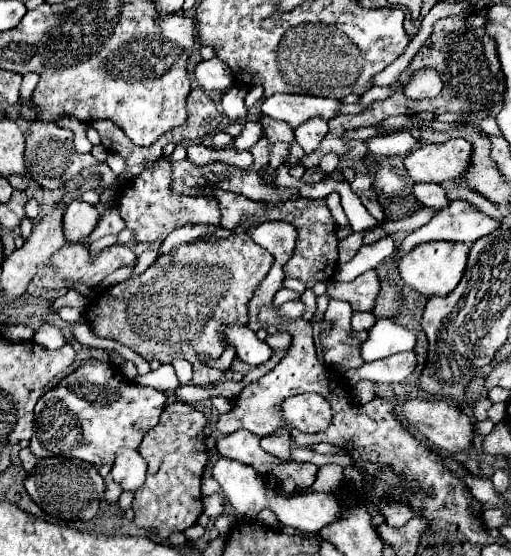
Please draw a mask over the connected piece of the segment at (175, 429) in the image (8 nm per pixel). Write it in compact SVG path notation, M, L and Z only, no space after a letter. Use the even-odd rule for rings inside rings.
M174 401L162 411L160 423L140 443L138 451L148 461L148 477L132 501L134 523L138 527L156 529L162 539L168 539L172 533L182 533L196 525L202 513L200 481L208 463L208 449L204 445L206 425L208 417L202 411L188 403Z

